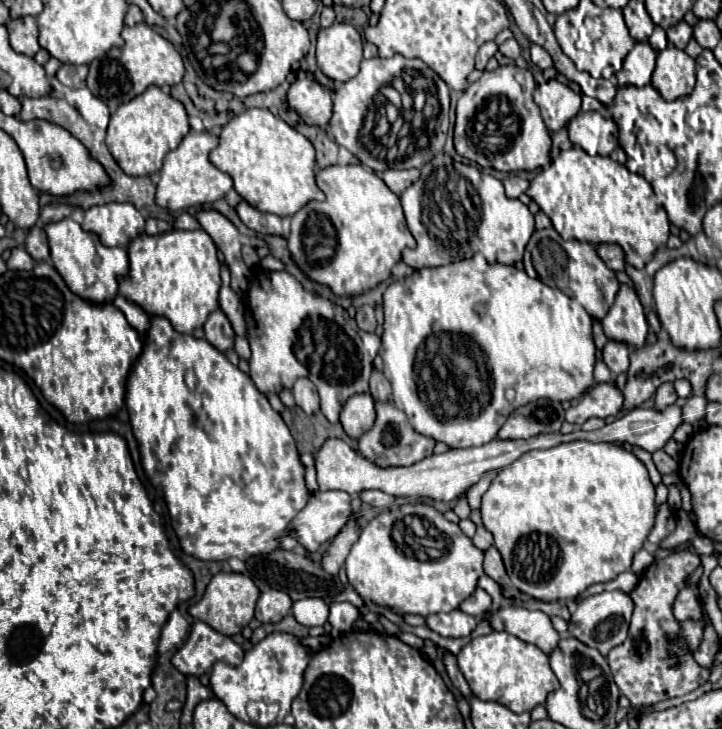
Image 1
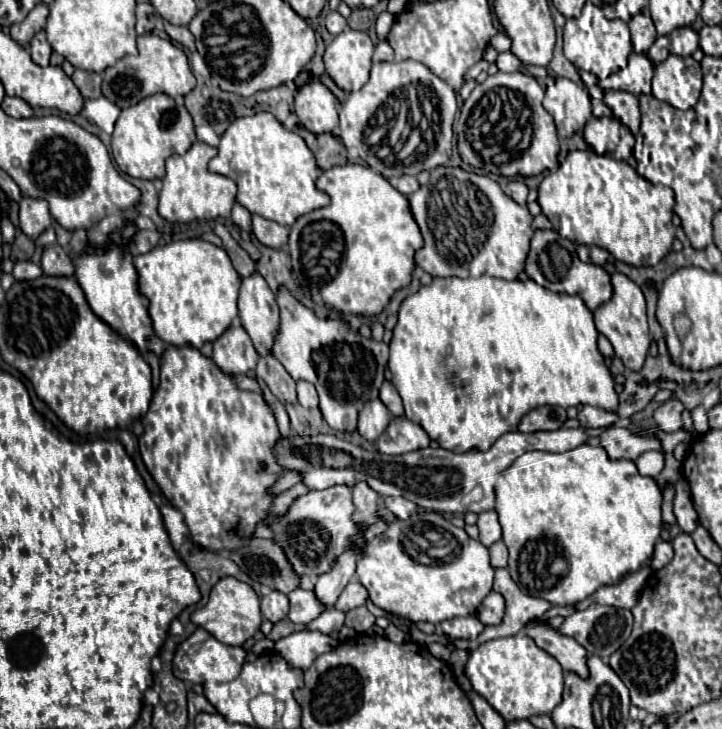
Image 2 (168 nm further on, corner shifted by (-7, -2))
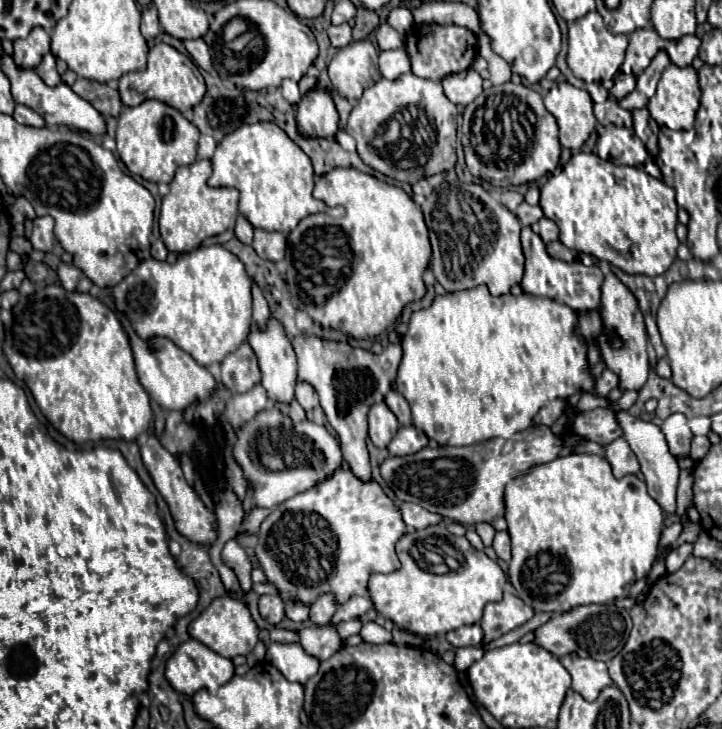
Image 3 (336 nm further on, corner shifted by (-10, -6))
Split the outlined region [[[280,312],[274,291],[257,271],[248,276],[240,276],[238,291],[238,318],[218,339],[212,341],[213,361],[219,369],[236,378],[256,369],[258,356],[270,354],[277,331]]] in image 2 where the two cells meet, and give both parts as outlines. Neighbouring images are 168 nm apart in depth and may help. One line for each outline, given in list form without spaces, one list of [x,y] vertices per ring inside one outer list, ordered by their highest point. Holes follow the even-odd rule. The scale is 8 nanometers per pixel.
[[[259,272],[240,276],[237,321],[247,331],[258,356],[270,354],[279,316],[274,291]]]
[[[235,322],[212,341],[213,361],[219,369],[236,378],[256,369],[258,354],[247,331]]]

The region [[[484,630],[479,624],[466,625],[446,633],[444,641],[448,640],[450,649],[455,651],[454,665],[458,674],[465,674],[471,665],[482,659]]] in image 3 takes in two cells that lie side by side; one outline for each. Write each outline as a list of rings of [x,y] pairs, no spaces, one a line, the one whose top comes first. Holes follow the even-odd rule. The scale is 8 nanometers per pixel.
[[[479,624],[466,625],[446,633],[444,641],[448,640],[450,649],[459,647],[483,646],[484,630]]]
[[[483,646],[478,647],[457,647],[455,651],[454,665],[458,674],[465,674],[471,665],[482,659],[485,650]]]

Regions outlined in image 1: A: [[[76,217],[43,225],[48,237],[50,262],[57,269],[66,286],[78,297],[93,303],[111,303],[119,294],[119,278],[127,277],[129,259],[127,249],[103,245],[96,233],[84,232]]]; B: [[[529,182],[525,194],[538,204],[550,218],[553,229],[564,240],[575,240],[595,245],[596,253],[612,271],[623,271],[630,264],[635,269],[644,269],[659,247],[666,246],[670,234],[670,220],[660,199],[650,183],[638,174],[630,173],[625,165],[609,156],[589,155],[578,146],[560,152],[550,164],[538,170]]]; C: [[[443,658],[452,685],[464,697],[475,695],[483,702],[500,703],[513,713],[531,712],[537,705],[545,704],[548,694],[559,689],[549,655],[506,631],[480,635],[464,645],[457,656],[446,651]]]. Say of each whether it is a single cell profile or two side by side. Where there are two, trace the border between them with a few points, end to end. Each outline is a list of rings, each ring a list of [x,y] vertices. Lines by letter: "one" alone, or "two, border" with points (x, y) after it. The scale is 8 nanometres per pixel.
A: one
B: two, border (595, 246), (599, 243), (617, 244), (623, 250), (627, 263)
C: two, border (456, 656), (457, 667), (473, 694)

